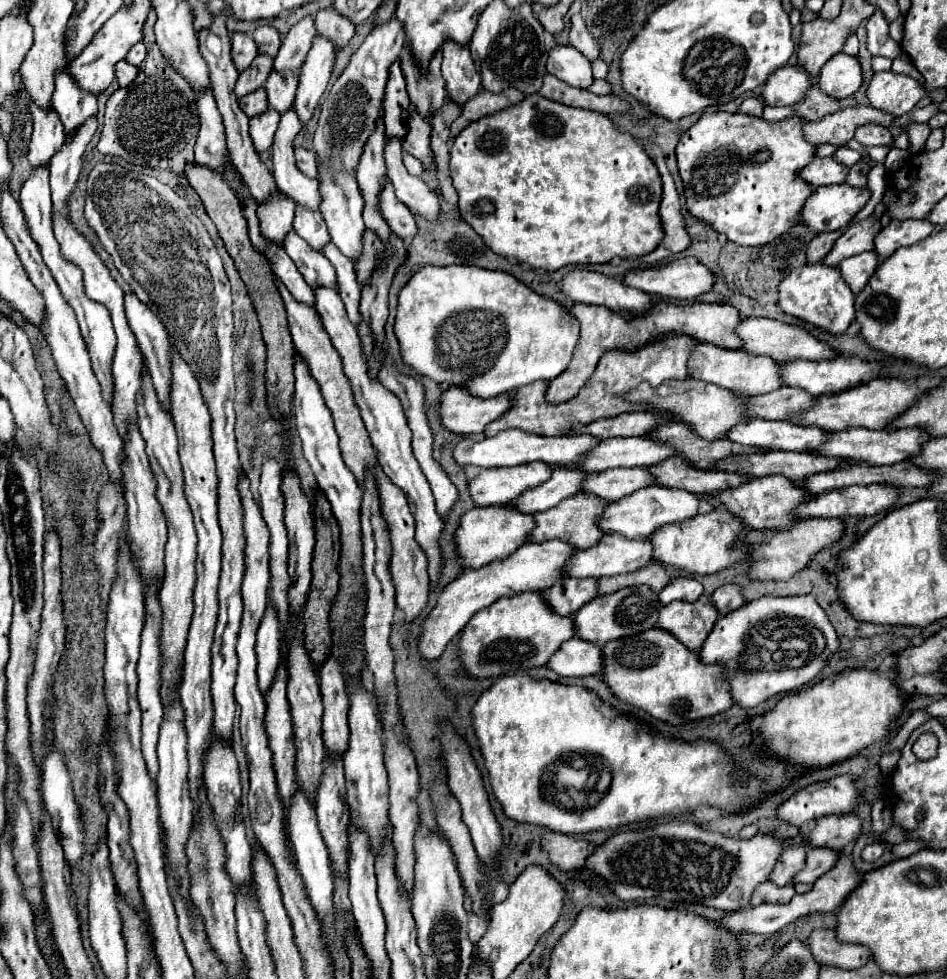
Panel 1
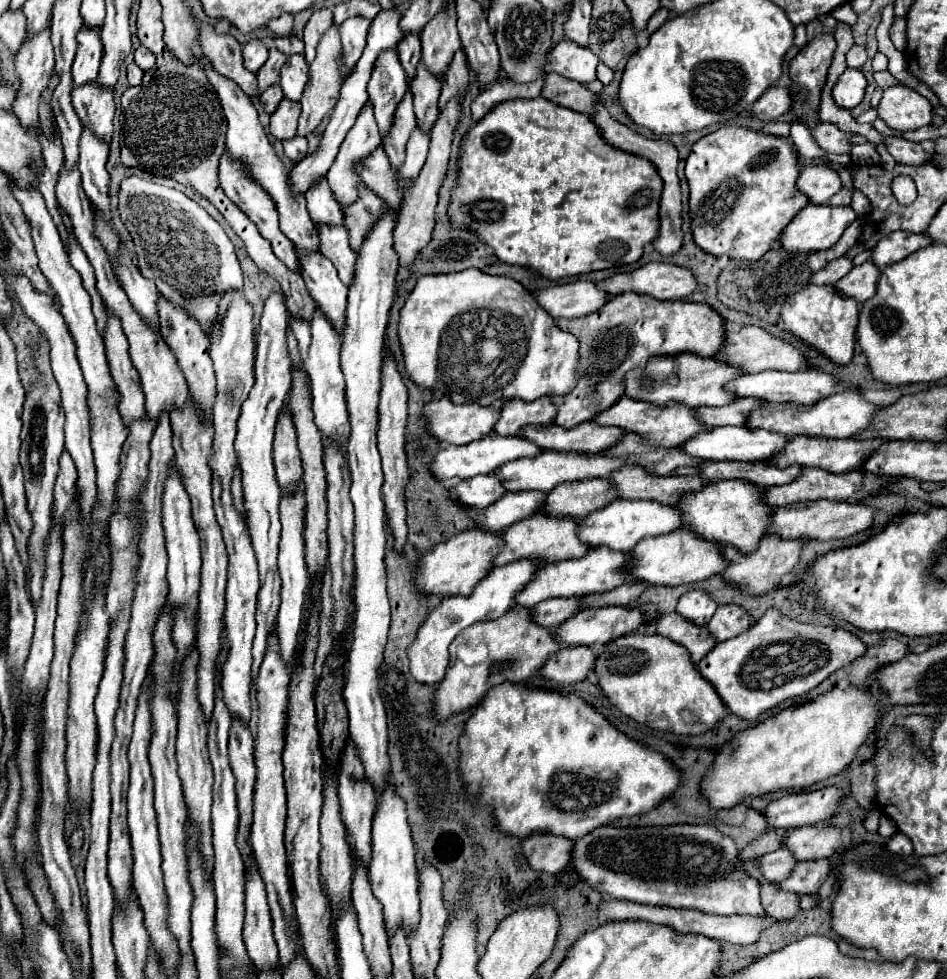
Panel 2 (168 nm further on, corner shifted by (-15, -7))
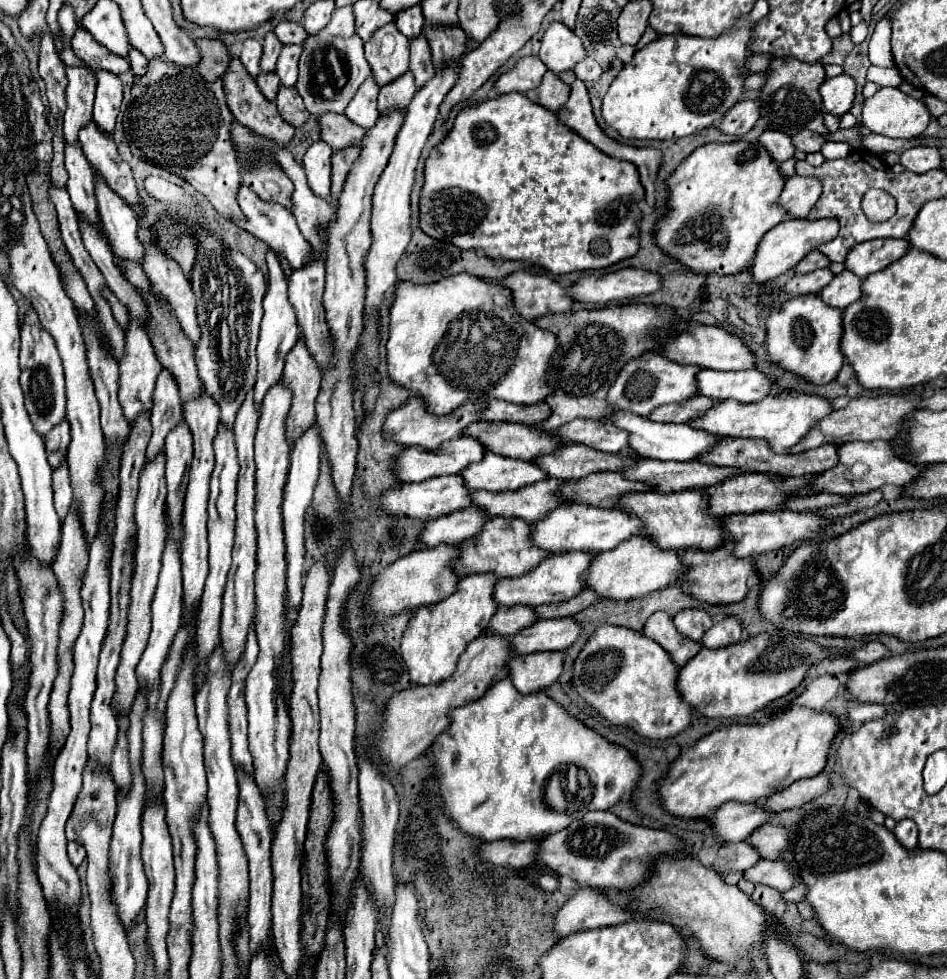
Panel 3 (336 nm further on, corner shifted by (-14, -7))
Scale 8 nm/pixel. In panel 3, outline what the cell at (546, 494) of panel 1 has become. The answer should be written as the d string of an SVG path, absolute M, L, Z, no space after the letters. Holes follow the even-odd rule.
M467 507L449 515L443 515L439 519L429 519L423 523L419 543L423 547L437 547L441 543L447 545L459 545L469 537L475 537L479 529L483 529L483 523L487 523L485 511L479 511L477 507Z

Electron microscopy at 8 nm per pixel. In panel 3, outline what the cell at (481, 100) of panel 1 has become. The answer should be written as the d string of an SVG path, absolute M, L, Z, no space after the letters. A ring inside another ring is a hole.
M537 55L521 57L511 71L503 73L497 79L497 83L495 83L493 89L497 93L511 93L511 91L527 93L527 91L539 87L545 71L547 71L547 67L543 65L543 61L539 61Z

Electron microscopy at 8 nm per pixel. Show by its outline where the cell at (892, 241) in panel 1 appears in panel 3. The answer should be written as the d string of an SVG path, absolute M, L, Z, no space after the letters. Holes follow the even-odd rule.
M871 239L859 243L851 249L845 261L845 269L855 273L859 279L865 279L871 273L877 273L901 259L911 249L907 239Z

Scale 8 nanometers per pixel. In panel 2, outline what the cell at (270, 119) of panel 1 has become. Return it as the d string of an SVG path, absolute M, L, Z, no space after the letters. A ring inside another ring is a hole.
M284 99L280 107L270 115L270 135L278 141L292 139L296 135L296 123L300 117L300 105Z

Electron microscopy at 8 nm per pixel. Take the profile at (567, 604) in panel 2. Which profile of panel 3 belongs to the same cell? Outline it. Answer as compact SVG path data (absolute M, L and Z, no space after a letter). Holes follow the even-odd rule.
M497 607L495 619L491 619L491 625L487 625L487 633L503 633L503 637L513 637L537 619L539 617L535 617L531 607Z

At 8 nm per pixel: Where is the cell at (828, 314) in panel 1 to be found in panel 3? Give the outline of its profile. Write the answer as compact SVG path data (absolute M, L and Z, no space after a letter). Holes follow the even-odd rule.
M801 295L789 299L767 319L767 361L811 385L831 383L843 365L843 353L839 349L843 335L841 319L843 311L825 305L819 295Z

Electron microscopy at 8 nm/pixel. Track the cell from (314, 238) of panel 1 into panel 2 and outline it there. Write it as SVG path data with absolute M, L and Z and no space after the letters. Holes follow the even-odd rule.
M322 179L310 191L306 191L304 197L306 197L306 203L308 203L308 213L310 213L310 217L316 225L336 225L336 227L344 225L342 209L334 201L326 179Z

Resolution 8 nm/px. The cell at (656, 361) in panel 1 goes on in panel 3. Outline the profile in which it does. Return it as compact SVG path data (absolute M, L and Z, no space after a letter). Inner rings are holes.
M487 401L483 421L503 421L521 425L539 425L551 415L551 407L541 401L539 405L511 405L507 401Z

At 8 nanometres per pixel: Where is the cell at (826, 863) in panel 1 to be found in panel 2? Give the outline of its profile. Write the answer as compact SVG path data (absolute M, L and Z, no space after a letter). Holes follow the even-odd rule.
M818 859L818 861L802 861L796 865L794 873L778 883L780 889L784 891L792 891L796 895L806 895L806 893L816 893L822 885L822 881L828 877L830 873L830 865L826 859Z

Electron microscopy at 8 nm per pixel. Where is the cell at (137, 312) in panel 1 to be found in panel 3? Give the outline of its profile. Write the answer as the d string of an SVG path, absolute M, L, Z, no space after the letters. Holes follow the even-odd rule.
M97 179L95 183L95 195L99 203L101 227L107 233L113 255L141 263L143 245L139 245L139 241L135 239L137 233L135 213L125 205L125 201L115 197L115 193L111 193L111 189L101 179Z

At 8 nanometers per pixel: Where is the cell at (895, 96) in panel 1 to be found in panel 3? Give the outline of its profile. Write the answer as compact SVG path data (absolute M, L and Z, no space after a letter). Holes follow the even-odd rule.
M879 89L873 97L869 97L863 105L863 113L861 113L861 123L871 131L871 133L877 133L877 135L885 135L885 137L891 137L891 139L913 139L913 137L919 137L927 125L929 125L929 111L925 107L923 101L917 101L909 95L905 95L903 91L899 89Z

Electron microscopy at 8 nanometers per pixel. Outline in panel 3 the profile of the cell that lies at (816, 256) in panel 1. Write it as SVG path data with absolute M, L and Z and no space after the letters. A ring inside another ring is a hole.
M811 251L807 253L795 267L793 271L795 273L811 273L815 269L823 269L823 267L829 267L831 261L827 261L827 257L823 257L819 251Z

